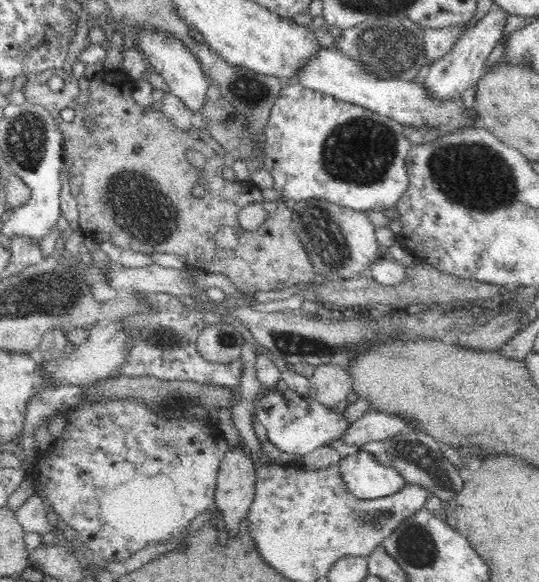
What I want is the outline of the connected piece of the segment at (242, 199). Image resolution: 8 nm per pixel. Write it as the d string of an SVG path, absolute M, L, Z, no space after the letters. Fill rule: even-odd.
M63 67L49 69L42 73L29 75L23 93L27 102L38 104L46 108L54 116L63 133L64 153L63 168L68 172L68 186L72 195L78 202L81 230L90 235L97 242L112 242L125 250L134 250L143 254L178 254L185 258L188 268L201 268L207 272L221 273L237 285L239 290L253 296L256 292L268 292L282 288L299 287L301 284L311 282L317 275L313 261L309 258L301 239L292 227L293 208L285 205L284 200L269 201L261 195L261 189L256 185L243 186L238 181L229 181L223 177L223 168L227 167L223 158L228 153L212 136L199 124L191 126L189 132L177 128L162 111L155 110L153 106L144 107L134 102L131 98L131 88L125 84L125 90L107 83L103 79L90 79L89 102L85 106L77 102L81 96L78 79ZM52 76L60 76L64 86L61 92L52 92L49 80ZM63 108L71 108L74 119L65 122L60 118ZM83 118L92 118L96 122L96 129L91 133L84 127ZM195 149L203 154L205 165L203 169L195 169L185 152ZM199 182L205 190L203 197L193 197L193 185ZM261 203L267 210L267 218L263 224L254 231L240 228L237 216L239 211L248 204ZM219 226L231 226L239 230L238 246L233 250L224 250L217 247L215 234Z

